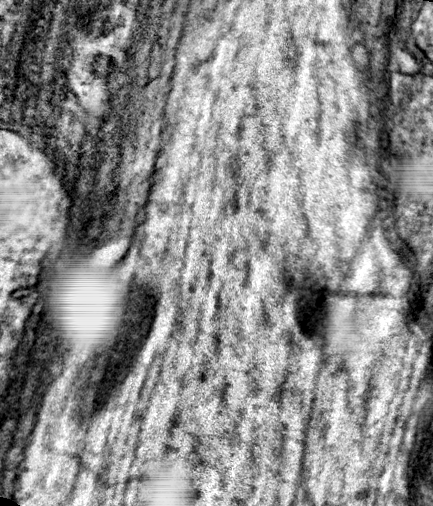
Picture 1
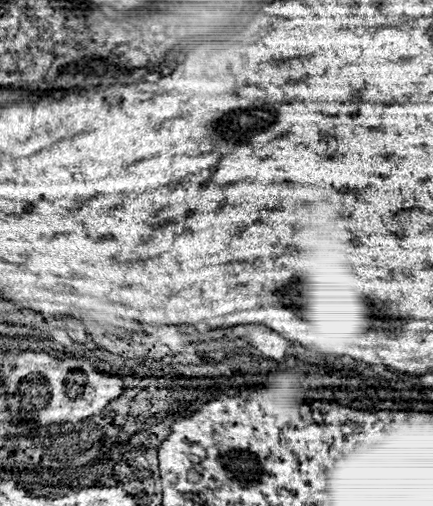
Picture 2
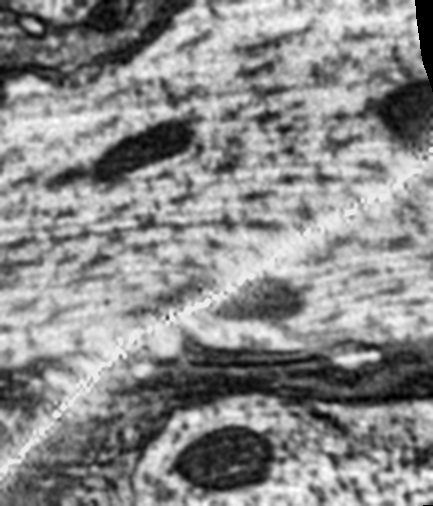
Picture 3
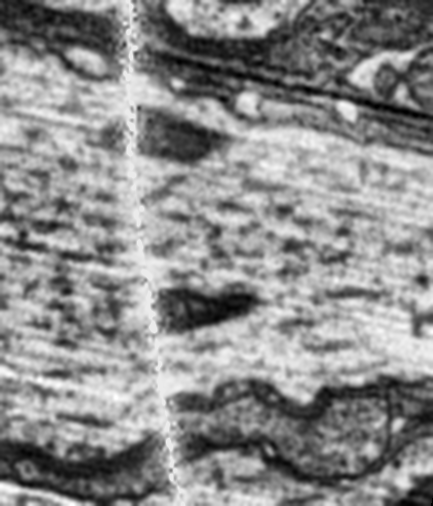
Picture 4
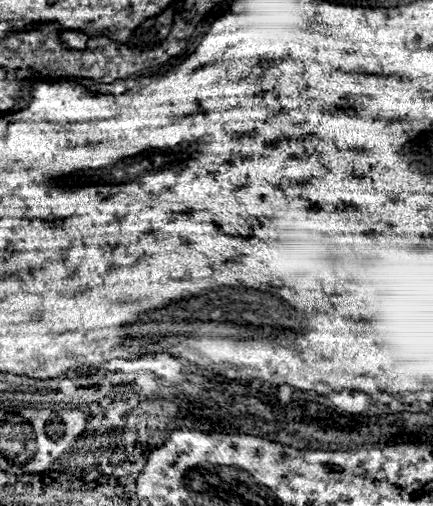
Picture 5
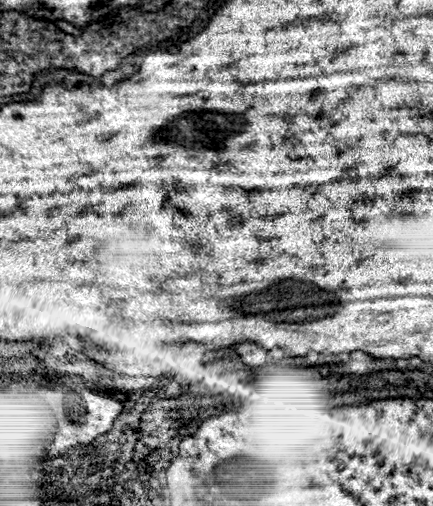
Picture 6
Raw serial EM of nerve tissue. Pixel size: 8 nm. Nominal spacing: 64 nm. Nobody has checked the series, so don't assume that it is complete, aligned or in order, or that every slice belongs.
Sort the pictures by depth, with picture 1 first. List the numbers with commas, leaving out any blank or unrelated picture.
1, 2, 6, 4, 3, 5

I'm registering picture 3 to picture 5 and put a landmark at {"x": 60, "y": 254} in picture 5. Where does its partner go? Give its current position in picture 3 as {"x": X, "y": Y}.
{"x": 40, "y": 250}

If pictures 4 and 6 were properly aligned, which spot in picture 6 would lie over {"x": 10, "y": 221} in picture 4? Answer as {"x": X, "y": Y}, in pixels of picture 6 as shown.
{"x": 391, "y": 191}

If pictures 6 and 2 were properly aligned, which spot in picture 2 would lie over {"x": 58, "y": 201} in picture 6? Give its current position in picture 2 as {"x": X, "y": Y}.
{"x": 67, "y": 204}

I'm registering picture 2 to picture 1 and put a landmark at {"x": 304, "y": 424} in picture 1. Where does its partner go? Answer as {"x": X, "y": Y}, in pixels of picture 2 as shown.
{"x": 367, "y": 109}

